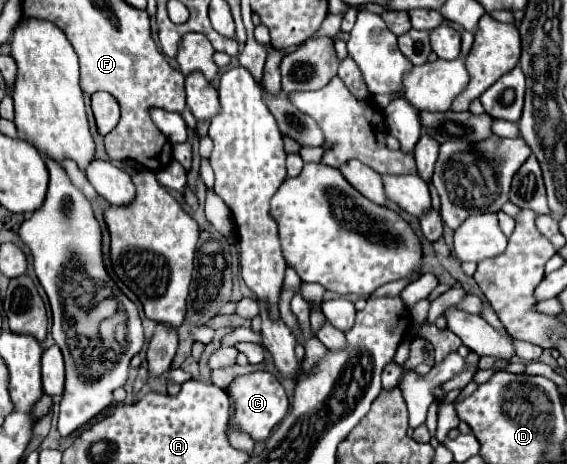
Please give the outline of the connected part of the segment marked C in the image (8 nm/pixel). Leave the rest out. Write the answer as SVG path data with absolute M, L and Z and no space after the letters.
M259 370L259 372L245 374L245 376L235 376L233 382L225 390L229 394L229 400L235 404L233 426L239 428L241 432L249 434L255 442L267 440L271 430L287 416L287 410L289 410L287 394L283 390L281 382L271 372Z

